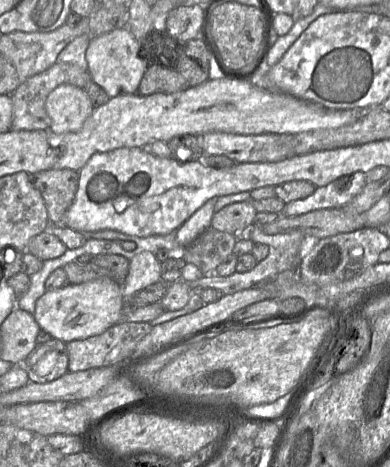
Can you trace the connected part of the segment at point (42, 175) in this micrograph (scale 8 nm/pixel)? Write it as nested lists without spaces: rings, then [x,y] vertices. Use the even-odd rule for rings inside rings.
[[[49,169],[29,175],[42,195],[50,225],[62,225],[64,215],[75,200],[79,173],[70,169]]]

